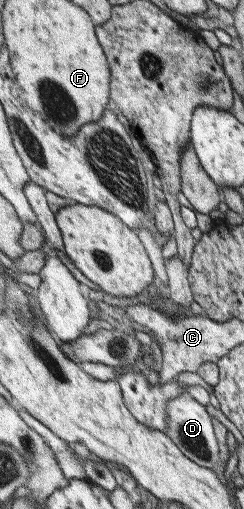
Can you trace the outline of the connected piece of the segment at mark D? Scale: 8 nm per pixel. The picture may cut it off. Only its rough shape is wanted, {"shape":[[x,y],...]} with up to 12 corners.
{"shape":[[185,391],[166,434],[190,460],[223,466],[213,418]]}

